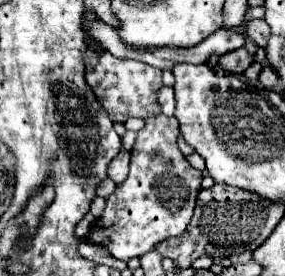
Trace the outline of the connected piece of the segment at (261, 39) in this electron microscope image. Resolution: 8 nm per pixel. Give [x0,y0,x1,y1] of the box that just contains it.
[245,19,269,47]

